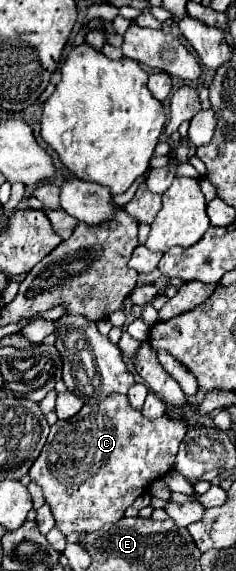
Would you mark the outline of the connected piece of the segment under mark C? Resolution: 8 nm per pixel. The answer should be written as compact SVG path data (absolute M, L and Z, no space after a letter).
M107 396L95 406L85 404L73 418L57 420L51 426L45 448L29 470L31 482L35 482L51 506L57 528L61 532L91 532L103 524L117 522L123 518L127 506L131 506L153 480L165 476L173 470L179 444L187 432L185 422L161 416L157 420L147 420L139 410L133 410L127 396Z

